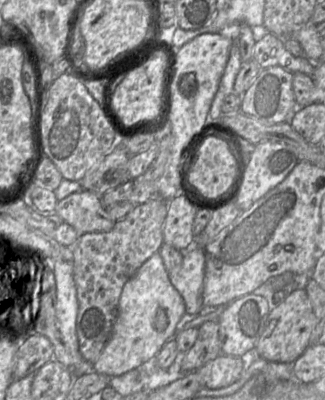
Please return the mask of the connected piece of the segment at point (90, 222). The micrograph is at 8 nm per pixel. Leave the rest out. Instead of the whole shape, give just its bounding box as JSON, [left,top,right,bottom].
[55,190,118,235]

